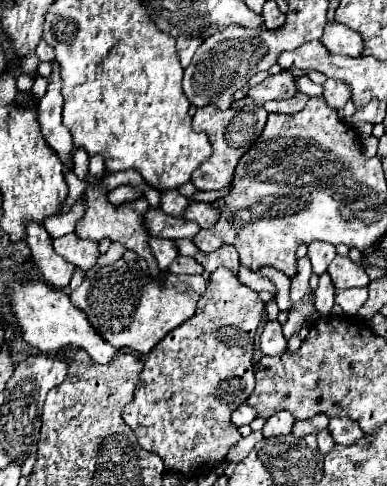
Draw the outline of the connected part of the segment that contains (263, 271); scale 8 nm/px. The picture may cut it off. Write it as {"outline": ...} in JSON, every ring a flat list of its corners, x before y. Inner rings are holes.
{"outline":[[263,267,257,273,263,277,269,278,276,286,277,294,275,301,280,311,289,311,292,308,290,300,290,280,288,277,274,269,273,267]]}

